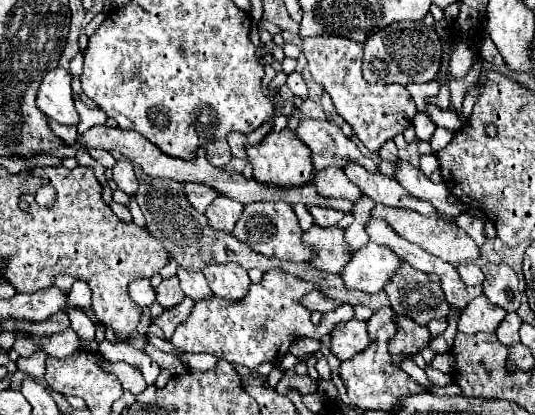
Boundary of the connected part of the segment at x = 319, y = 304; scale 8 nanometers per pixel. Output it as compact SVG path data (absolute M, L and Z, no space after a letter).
M310 291L308 295L302 297L302 303L304 303L306 309L310 309L310 311L320 311L320 313L332 311L334 307L340 305L340 303L336 303L336 301L328 299L328 297L324 297L320 291Z

